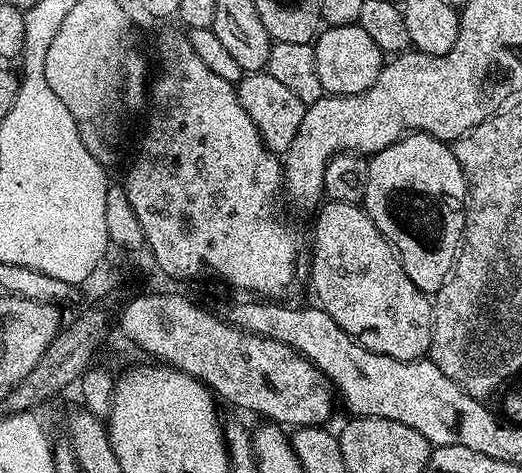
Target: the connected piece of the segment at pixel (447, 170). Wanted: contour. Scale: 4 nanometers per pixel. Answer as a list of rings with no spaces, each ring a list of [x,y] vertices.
[[[413,132],[399,138],[394,144],[382,148],[367,159],[368,179],[362,203],[370,220],[382,232],[382,236],[396,250],[402,268],[421,292],[434,296],[452,273],[456,256],[464,236],[464,211],[468,185],[464,183],[464,173],[454,156],[451,145],[439,142],[428,134]]]

